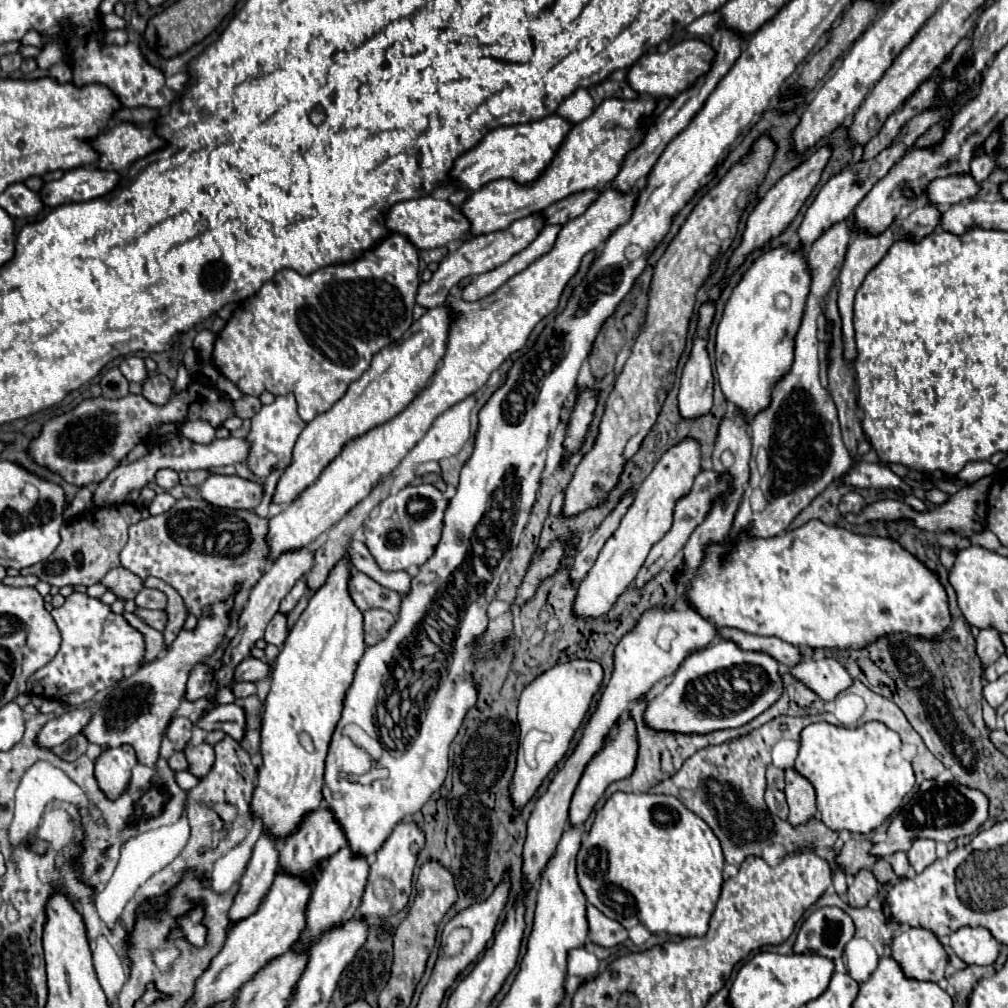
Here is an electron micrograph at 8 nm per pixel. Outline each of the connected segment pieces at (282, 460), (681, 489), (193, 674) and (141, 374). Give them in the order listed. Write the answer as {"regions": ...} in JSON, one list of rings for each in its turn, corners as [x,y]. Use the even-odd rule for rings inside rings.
{"regions":[[[[294,393],[280,395],[280,397],[274,399],[274,403],[264,405],[252,417],[252,427],[250,427],[250,433],[246,435],[246,441],[250,443],[250,451],[248,451],[248,457],[246,457],[248,469],[256,477],[268,477],[272,473],[272,469],[286,471],[286,467],[292,463],[294,443],[296,443],[296,439],[298,439],[298,435],[302,433],[304,427],[306,427],[306,423],[298,415],[298,405],[296,405]]],[[[686,439],[662,455],[652,473],[634,493],[634,503],[622,517],[616,533],[604,543],[594,567],[582,579],[578,587],[578,597],[574,601],[574,611],[578,617],[598,617],[612,609],[616,599],[624,589],[636,579],[648,551],[672,525],[672,509],[676,499],[680,499],[692,487],[692,481],[700,473],[700,445],[694,439]]],[[[198,663],[192,671],[190,671],[190,679],[188,679],[188,689],[186,689],[186,699],[188,701],[196,701],[206,697],[212,691],[212,683],[214,683],[214,671],[206,665],[206,663]]],[[[124,357],[120,363],[120,371],[128,381],[134,381],[134,383],[142,383],[148,377],[148,371],[140,357]]]]}

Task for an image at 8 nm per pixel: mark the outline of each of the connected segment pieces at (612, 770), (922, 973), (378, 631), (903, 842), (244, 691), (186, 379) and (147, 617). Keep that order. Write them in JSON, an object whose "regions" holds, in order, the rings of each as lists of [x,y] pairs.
{"regions":[[[[632,719],[618,721],[616,731],[608,737],[604,749],[586,765],[586,769],[582,773],[582,779],[576,787],[576,793],[574,793],[572,805],[570,805],[570,825],[582,825],[588,819],[588,815],[592,813],[598,799],[604,795],[606,787],[614,781],[628,777],[628,773],[632,773],[634,765],[636,765],[636,729],[632,725]]],[[[906,927],[898,931],[892,939],[892,957],[900,963],[906,977],[920,979],[920,981],[934,981],[946,977],[946,965],[948,965],[948,953],[944,945],[938,941],[938,937],[924,927]]],[[[370,609],[364,613],[364,635],[366,645],[374,645],[376,641],[384,639],[390,625],[394,623],[394,615],[386,609]]],[[[926,779],[918,793],[904,805],[890,821],[886,839],[872,847],[872,853],[878,857],[892,855],[896,851],[908,851],[914,839],[934,839],[950,843],[958,837],[974,835],[988,819],[990,801],[982,791],[964,787],[960,783],[936,783],[934,779]]],[[[234,683],[232,693],[234,697],[250,697],[256,693],[256,685],[254,683]]],[[[181,361],[179,364],[176,381],[174,381],[174,389],[176,389],[176,393],[180,393],[180,391],[184,391],[188,385],[190,385],[190,377],[187,370],[184,369],[184,363]]],[[[138,607],[134,611],[134,615],[138,615],[146,625],[150,625],[152,629],[156,631],[164,631],[164,625],[166,625],[166,613],[164,611],[150,611],[150,609],[142,609]]]]}

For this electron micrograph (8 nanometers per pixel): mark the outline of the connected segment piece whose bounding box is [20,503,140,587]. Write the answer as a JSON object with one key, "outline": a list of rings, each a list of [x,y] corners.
{"outline":[[[130,503],[130,511],[120,511],[118,507],[104,507],[104,509],[94,509],[76,521],[64,525],[60,531],[62,541],[48,561],[36,563],[28,569],[22,569],[22,575],[36,575],[40,581],[48,583],[50,587],[64,587],[64,585],[94,585],[100,583],[100,579],[114,567],[120,565],[118,553],[128,541],[128,527],[140,521],[140,511],[136,505]]]}

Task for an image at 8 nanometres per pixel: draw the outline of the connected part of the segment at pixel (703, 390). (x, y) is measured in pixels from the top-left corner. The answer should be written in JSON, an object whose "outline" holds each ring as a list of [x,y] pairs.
{"outline":[[[702,305],[700,309],[700,321],[698,331],[694,335],[694,349],[692,355],[684,367],[682,379],[680,379],[680,395],[678,395],[678,409],[682,419],[698,419],[702,415],[708,415],[712,409],[712,365],[706,353],[706,331],[714,315],[714,305]]]}

